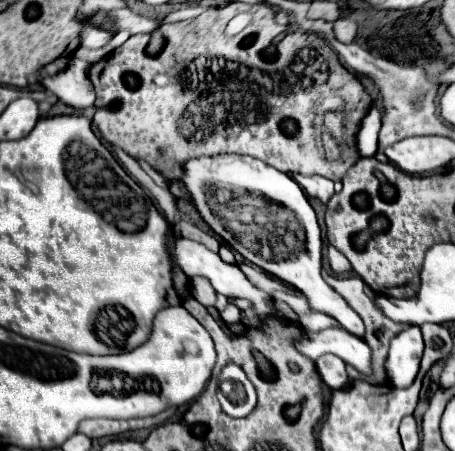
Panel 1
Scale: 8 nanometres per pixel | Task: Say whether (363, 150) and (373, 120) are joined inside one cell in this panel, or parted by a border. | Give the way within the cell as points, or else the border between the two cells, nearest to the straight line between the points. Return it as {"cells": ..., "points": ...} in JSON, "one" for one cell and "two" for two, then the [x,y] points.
{"cells":"one","points":[[367,134]]}

